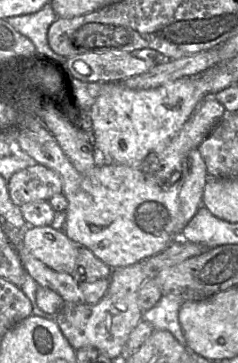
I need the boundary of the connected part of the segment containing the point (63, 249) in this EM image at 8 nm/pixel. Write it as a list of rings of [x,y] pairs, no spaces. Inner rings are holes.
[[[27,226],[22,232],[22,239],[25,248],[35,258],[57,272],[72,274],[80,246],[70,240],[63,230],[54,229],[52,226]]]

